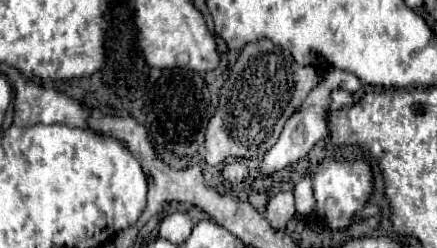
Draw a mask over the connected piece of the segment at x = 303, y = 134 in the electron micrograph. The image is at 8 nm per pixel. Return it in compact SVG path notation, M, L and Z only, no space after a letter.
M328 69L328 71L326 71L326 79L324 79L322 83L318 83L318 85L310 91L310 95L308 95L308 99L304 101L304 105L286 121L278 143L264 155L262 175L268 177L268 175L274 175L276 171L282 171L282 169L290 167L292 163L296 163L296 161L300 161L302 157L306 157L308 151L310 151L320 139L324 139L324 135L328 133L326 117L324 117L324 115L326 115L326 111L330 111L330 91L332 91L334 87L342 87L342 89L348 89L350 93L356 93L356 91L362 87L362 83L360 83L360 79L358 79L354 73L350 73L350 71Z

